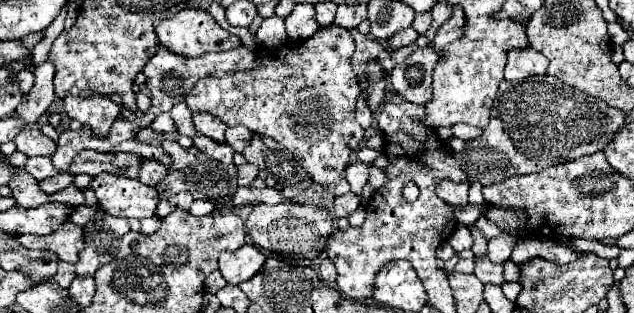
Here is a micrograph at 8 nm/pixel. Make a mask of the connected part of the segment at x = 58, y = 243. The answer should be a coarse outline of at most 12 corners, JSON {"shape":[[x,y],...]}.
{"shape":[[66,221],[50,235],[20,235],[26,249],[48,249],[76,263],[82,227]]}

